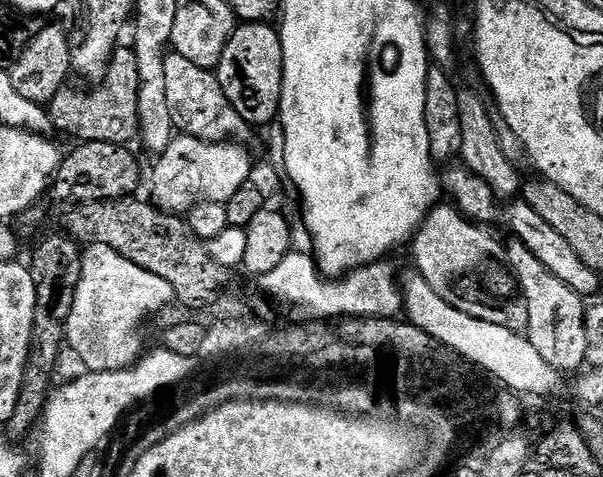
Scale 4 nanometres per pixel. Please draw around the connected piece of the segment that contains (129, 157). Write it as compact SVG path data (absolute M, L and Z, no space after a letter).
M85 142L75 144L75 149L65 154L58 176L51 182L48 190L56 202L63 205L82 204L84 202L114 201L117 197L137 194L138 180L142 173L138 170L138 161L125 145L113 145L106 142Z

